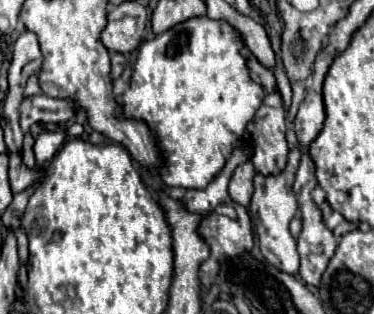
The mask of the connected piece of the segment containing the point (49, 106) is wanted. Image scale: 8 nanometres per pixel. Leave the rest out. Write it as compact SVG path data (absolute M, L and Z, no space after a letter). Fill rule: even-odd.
M36 94L22 100L18 114L20 114L20 126L26 136L26 144L24 144L24 154L26 154L26 150L32 144L30 126L34 122L66 122L74 118L74 104L68 100L56 100L44 94Z

